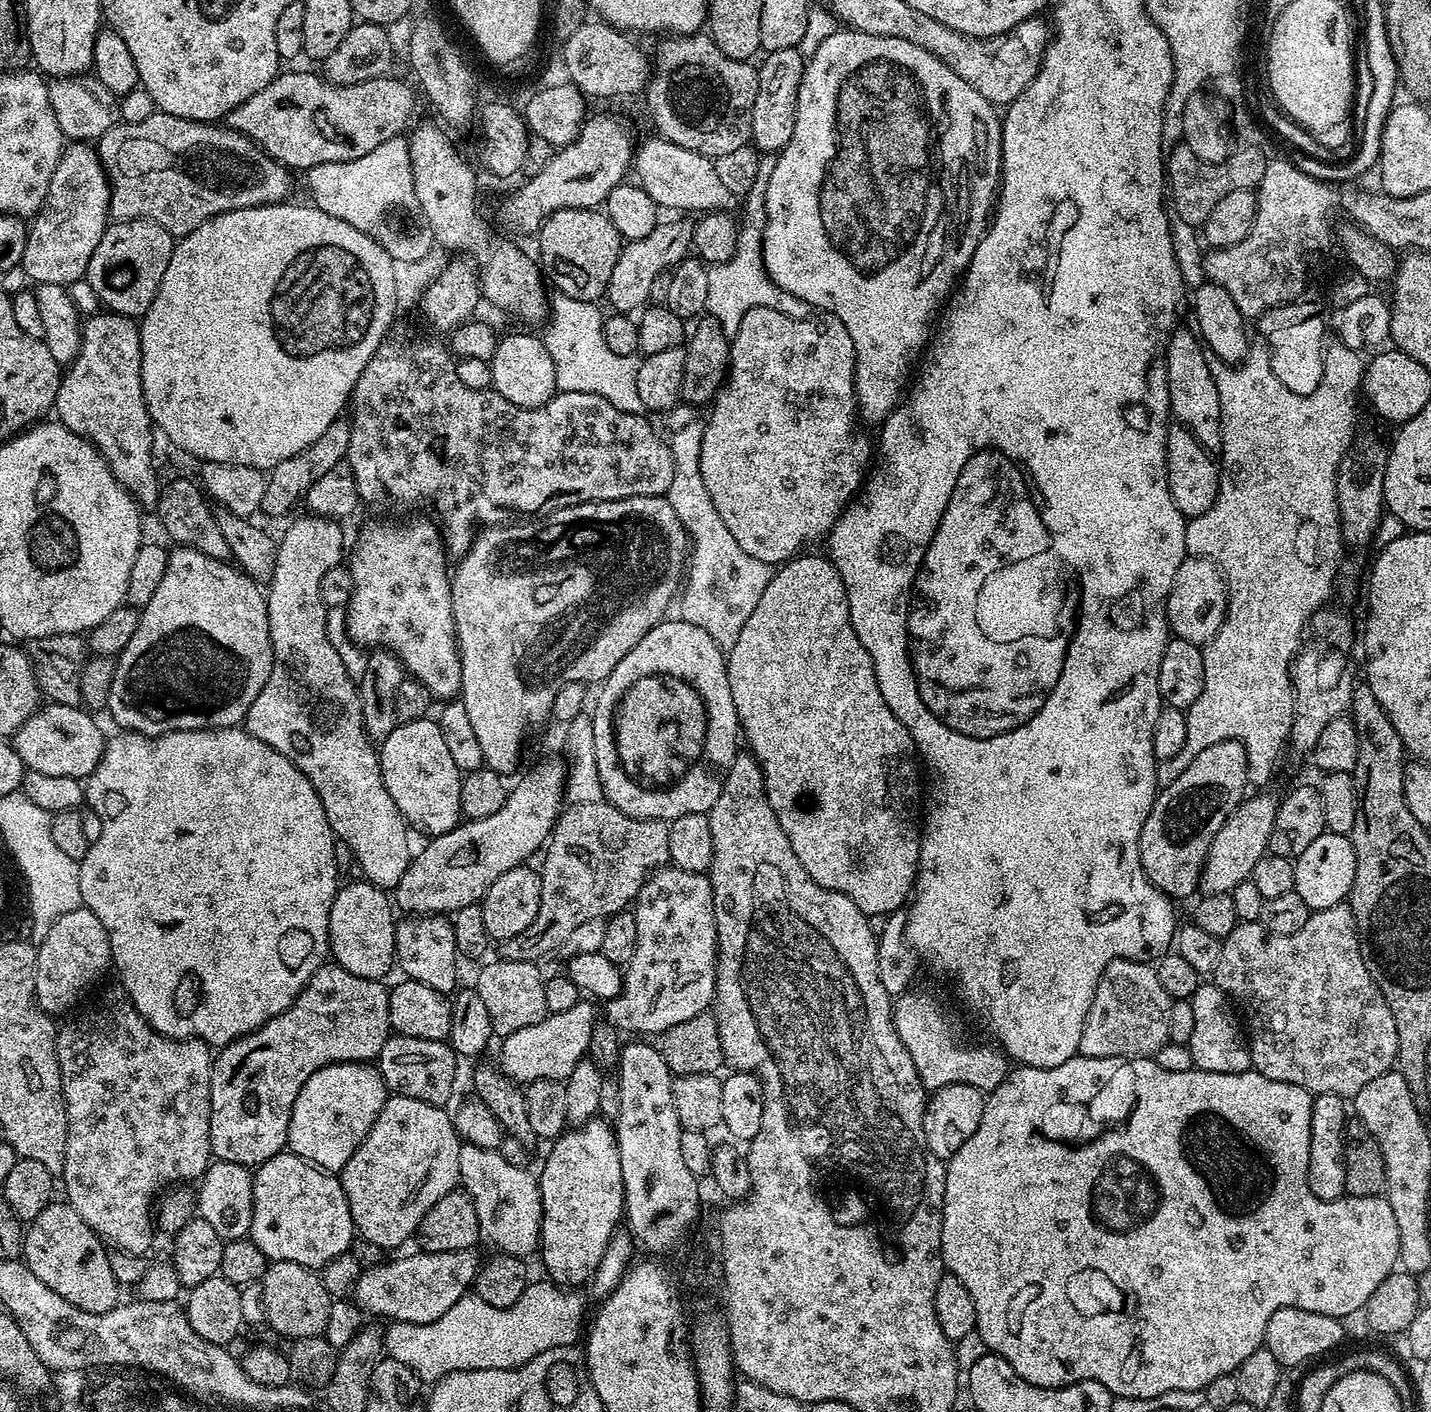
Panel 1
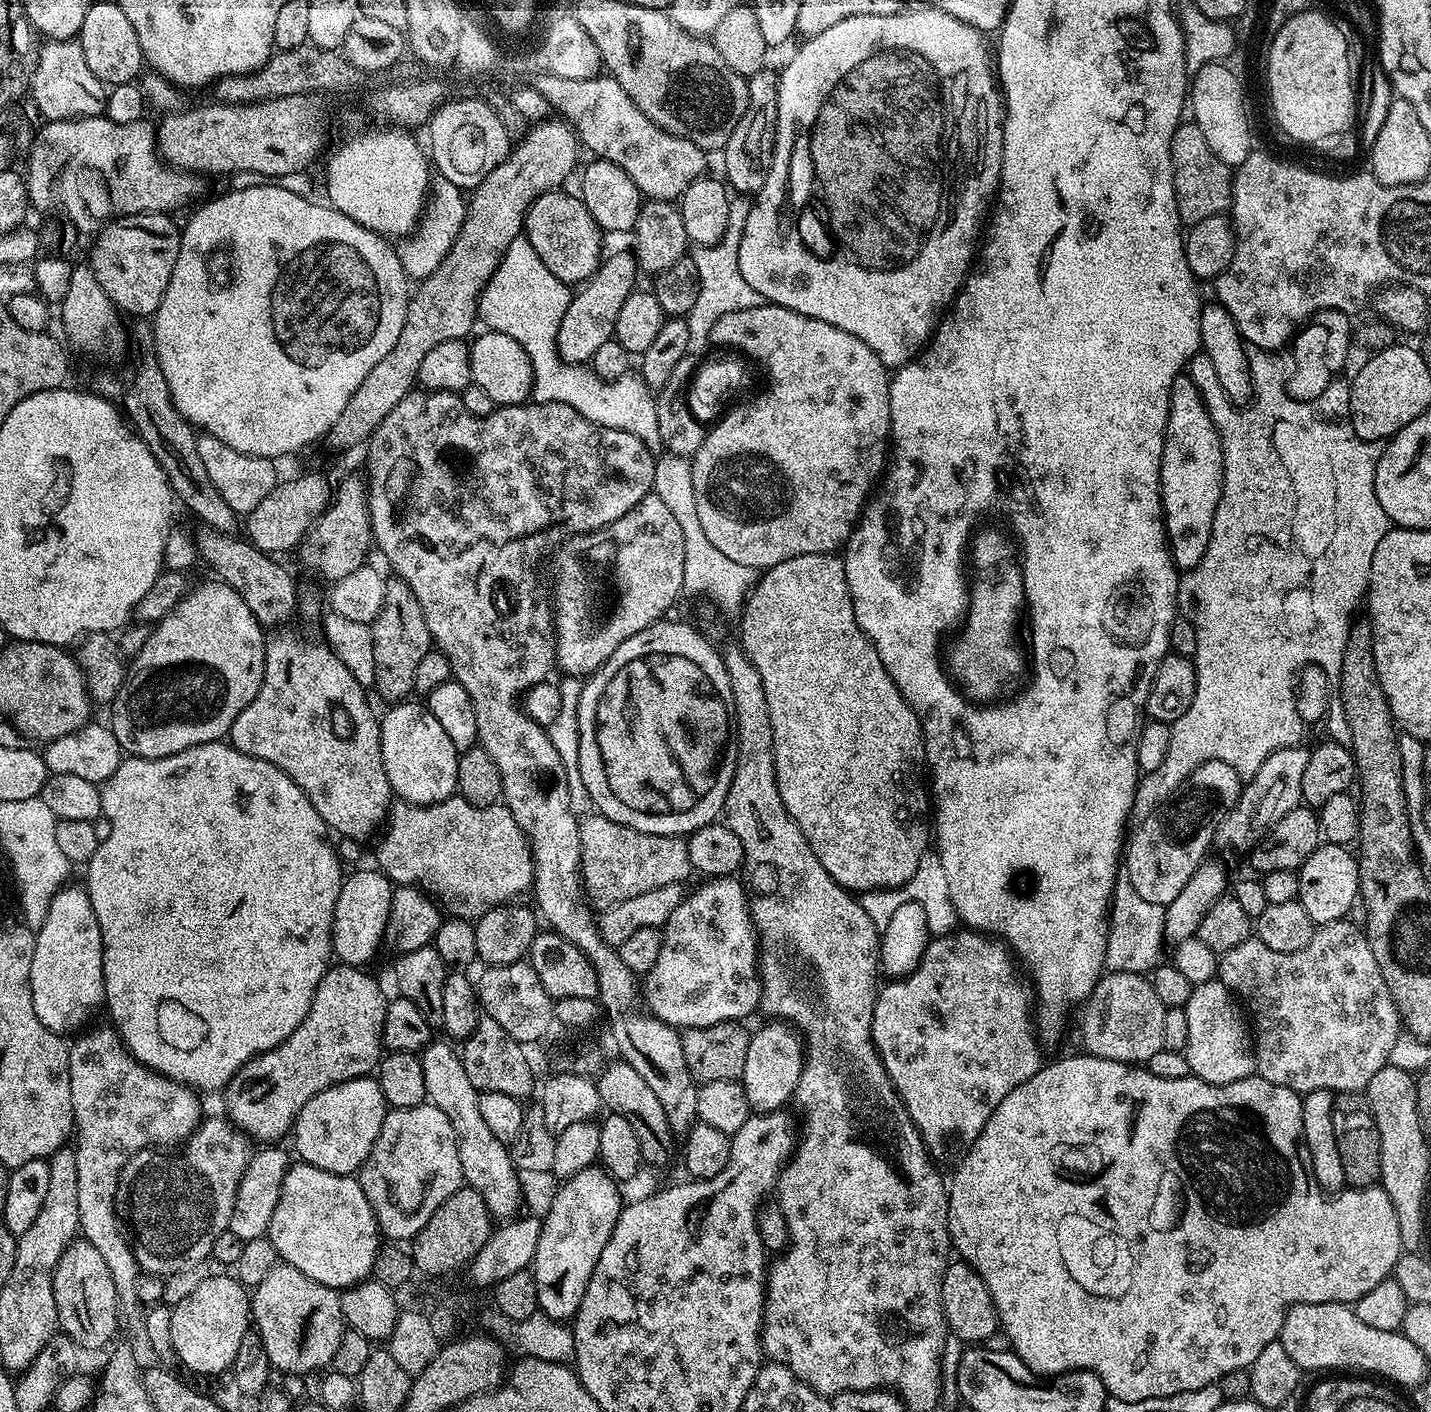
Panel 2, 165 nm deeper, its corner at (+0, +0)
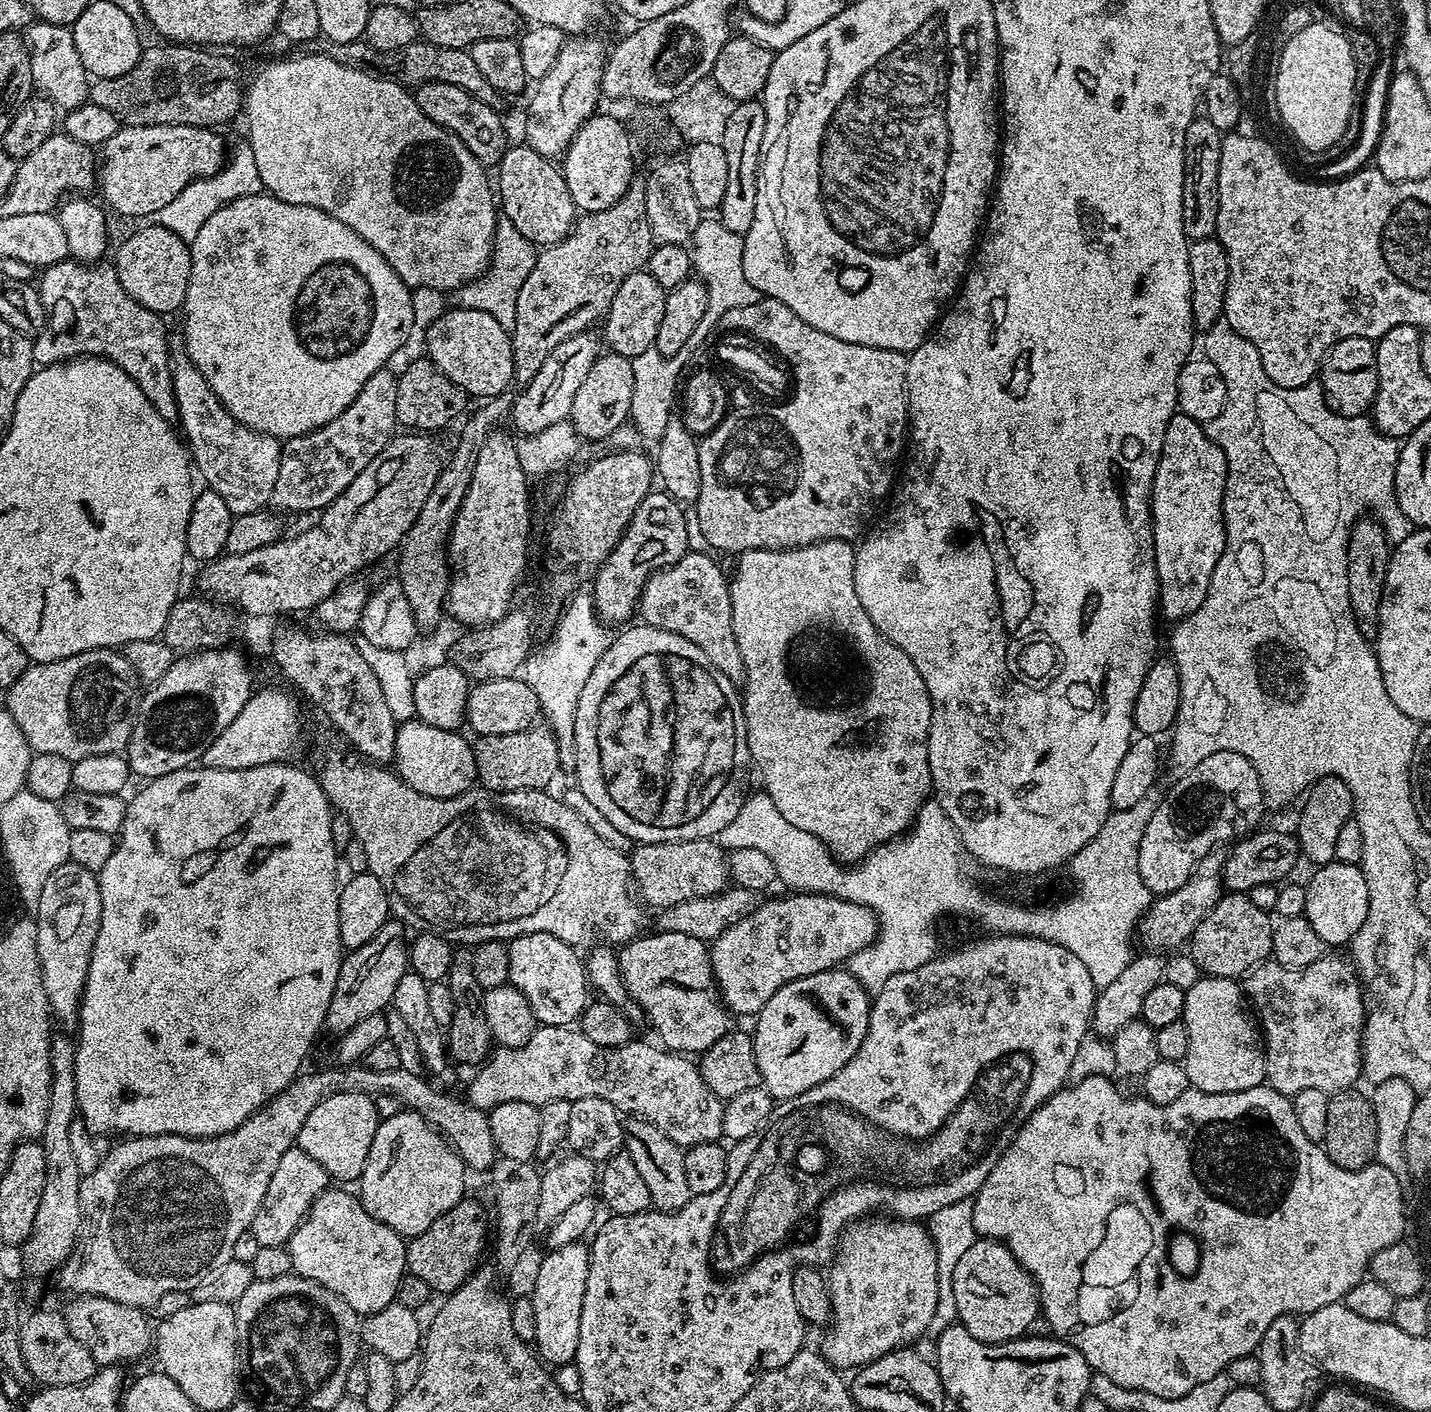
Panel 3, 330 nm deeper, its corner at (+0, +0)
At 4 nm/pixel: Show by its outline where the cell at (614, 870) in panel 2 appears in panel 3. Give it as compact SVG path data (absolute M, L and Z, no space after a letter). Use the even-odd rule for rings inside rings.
M712 838L667 844L637 843L630 853L630 876L639 899L645 905L653 904L656 910L669 908L678 902L690 902L692 898L717 896L730 884L725 849Z

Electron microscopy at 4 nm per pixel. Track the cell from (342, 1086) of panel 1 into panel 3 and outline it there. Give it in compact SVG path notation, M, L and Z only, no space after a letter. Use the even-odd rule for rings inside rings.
M334 1094L318 1102L318 1106L306 1114L306 1122L302 1122L302 1130L296 1135L296 1144L303 1152L310 1154L310 1158L314 1158L314 1162L318 1162L318 1166L322 1166L333 1181L356 1182L366 1166L366 1158L381 1119L373 1097L366 1094Z

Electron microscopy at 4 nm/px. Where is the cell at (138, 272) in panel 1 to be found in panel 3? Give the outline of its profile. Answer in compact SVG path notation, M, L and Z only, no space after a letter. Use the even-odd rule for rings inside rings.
M148 222L145 228L132 232L120 244L114 267L122 286L128 294L152 312L179 313L184 306L186 286L190 282L192 250L189 241L178 238L174 230Z

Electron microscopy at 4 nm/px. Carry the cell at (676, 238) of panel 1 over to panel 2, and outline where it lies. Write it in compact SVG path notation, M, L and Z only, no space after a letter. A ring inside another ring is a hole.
M631 251L616 252L605 259L592 277L573 295L566 314L562 314L562 326L558 326L556 345L560 357L566 364L584 364L591 361L594 350L602 346L602 342L613 339L616 331L618 310L622 310L622 302L637 287L638 265Z

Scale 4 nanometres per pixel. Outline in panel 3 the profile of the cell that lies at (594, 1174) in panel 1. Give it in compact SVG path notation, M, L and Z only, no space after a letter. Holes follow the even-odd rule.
M584 1242L554 1248L536 1268L536 1281L532 1284L532 1292L530 1291L534 1318L538 1321L538 1326L534 1329L534 1348L545 1365L559 1366L575 1361L578 1330L582 1322L582 1298L586 1294L589 1251L589 1245Z

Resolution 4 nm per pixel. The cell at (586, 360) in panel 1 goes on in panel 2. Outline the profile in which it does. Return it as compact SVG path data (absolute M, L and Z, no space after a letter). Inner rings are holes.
M521 234L510 242L500 265L480 292L478 316L483 327L504 332L514 338L530 358L532 394L535 403L562 402L574 406L586 419L607 428L626 430L634 434L653 454L662 448L653 389L639 374L625 374L606 380L584 364L566 364L556 345L562 314L570 306L574 292L538 258L538 250L530 246L528 237Z

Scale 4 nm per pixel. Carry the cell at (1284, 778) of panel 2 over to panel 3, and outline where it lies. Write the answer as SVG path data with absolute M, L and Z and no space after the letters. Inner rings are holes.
M1220 850L1208 852L1196 864L1192 877L1178 890L1155 899L1148 912L1137 925L1137 937L1150 952L1160 952L1162 948L1176 950L1180 943L1187 941L1193 930L1214 910L1222 895L1222 877L1224 874L1225 853Z

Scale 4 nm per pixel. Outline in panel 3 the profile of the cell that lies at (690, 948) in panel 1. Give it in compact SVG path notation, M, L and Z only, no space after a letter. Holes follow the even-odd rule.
M788 894L785 900L757 903L754 911L731 924L710 944L712 973L716 975L716 986L722 993L724 1006L729 1013L755 1017L782 986L803 976L833 971L858 950L870 947L876 940L877 931L876 916L870 909L861 904L851 904L848 900L839 900L836 896Z

